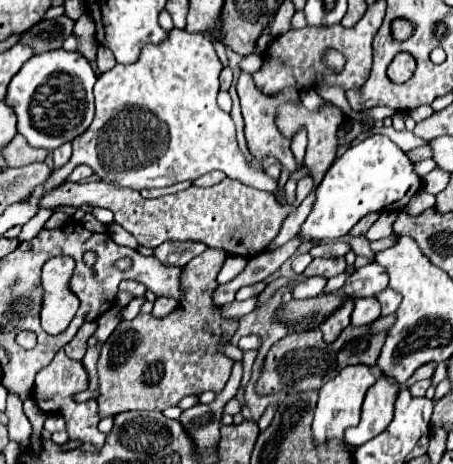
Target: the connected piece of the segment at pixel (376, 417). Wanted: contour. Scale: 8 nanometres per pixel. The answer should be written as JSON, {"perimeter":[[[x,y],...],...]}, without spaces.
{"perimeter":[[[377,377],[377,383],[369,389],[369,395],[363,401],[359,425],[345,431],[345,443],[349,447],[361,447],[381,431],[385,431],[385,427],[393,419],[393,403],[399,389],[399,385],[389,385],[385,377]]]}

